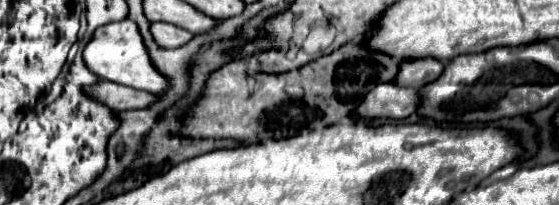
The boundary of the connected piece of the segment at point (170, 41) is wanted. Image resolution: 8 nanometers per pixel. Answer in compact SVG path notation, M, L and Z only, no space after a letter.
M161 21L151 23L151 33L161 47L181 47L193 39L193 33L181 27L173 27L171 23L161 23Z

